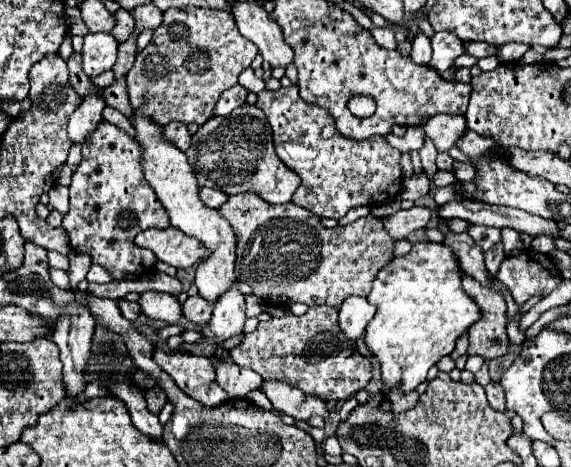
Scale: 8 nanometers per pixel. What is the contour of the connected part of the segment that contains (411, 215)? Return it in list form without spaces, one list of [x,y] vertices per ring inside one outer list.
[[[414,206],[408,212],[406,210],[398,210],[396,214],[384,218],[384,226],[388,228],[388,232],[392,236],[396,236],[396,240],[402,240],[402,238],[406,238],[406,234],[410,234],[410,232],[418,230],[420,226],[428,224],[430,218],[426,218],[426,214],[430,216],[430,210],[422,212],[422,208],[418,208],[418,206]]]

